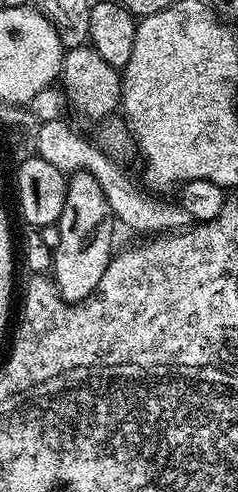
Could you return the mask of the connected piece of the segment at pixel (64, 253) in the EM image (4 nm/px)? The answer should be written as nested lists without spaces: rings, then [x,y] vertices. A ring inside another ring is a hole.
[[[76,171],[67,178],[64,213],[60,213],[57,225],[60,245],[53,250],[52,278],[67,303],[79,303],[100,285],[100,277],[104,277],[104,269],[108,269],[115,250],[116,223],[110,213],[108,197],[104,197],[104,189],[92,173]]]

